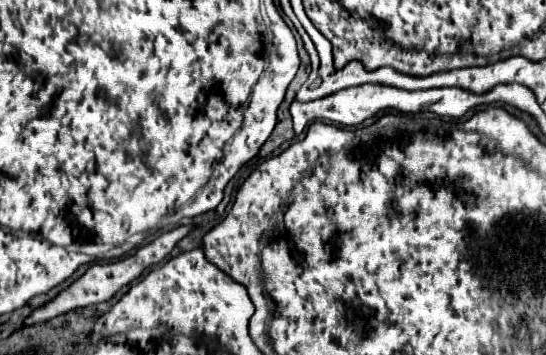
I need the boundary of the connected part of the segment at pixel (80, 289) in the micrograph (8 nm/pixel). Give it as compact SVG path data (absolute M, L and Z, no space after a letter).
M180 226L180 228L174 228L170 232L164 232L160 234L156 240L152 240L150 244L146 246L140 246L132 256L126 256L118 262L108 262L108 264L94 264L86 270L86 274L82 278L78 278L74 284L70 284L70 288L62 290L54 300L50 300L46 306L34 310L28 318L26 318L26 324L36 324L36 322L44 322L44 320L50 320L54 316L60 316L60 314L66 314L74 308L80 308L80 306L92 306L92 304L100 304L100 302L106 302L110 300L122 286L126 286L128 282L136 280L146 268L150 268L152 264L158 264L160 260L164 260L166 254L172 252L172 248L176 246L176 242L180 238L184 238L186 234L190 232L190 226Z

